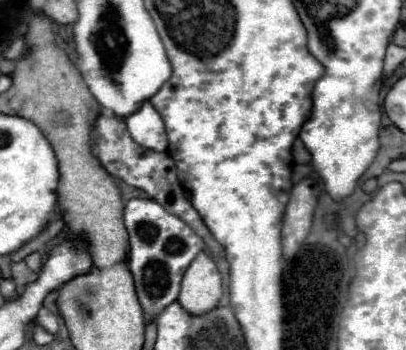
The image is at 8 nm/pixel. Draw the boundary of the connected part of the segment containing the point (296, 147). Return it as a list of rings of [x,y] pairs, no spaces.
[[[295,140],[295,144],[293,144],[293,162],[295,162],[295,164],[307,164],[309,160],[311,160],[311,156],[309,156],[309,152],[305,150],[303,142],[301,142],[301,140]]]

